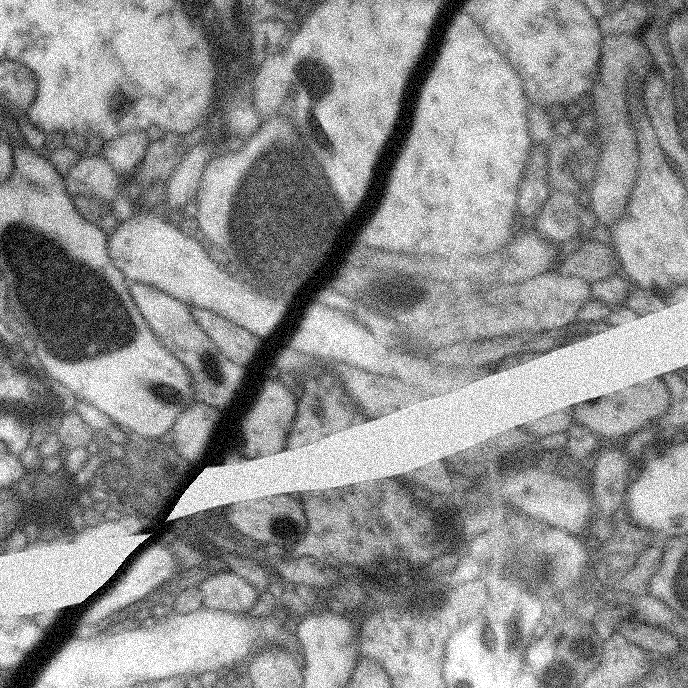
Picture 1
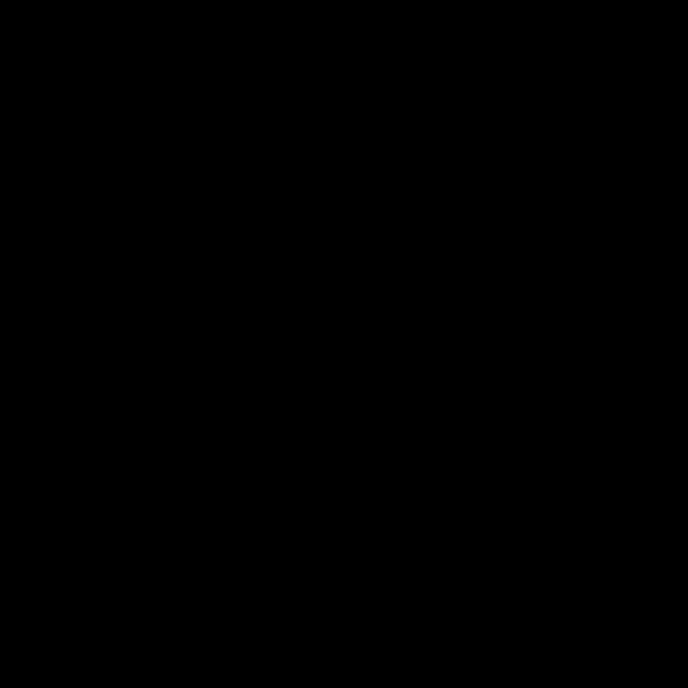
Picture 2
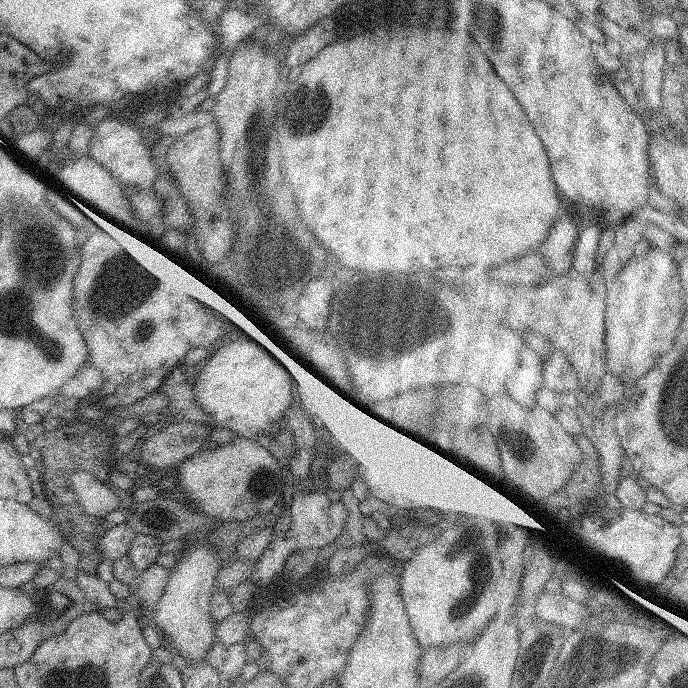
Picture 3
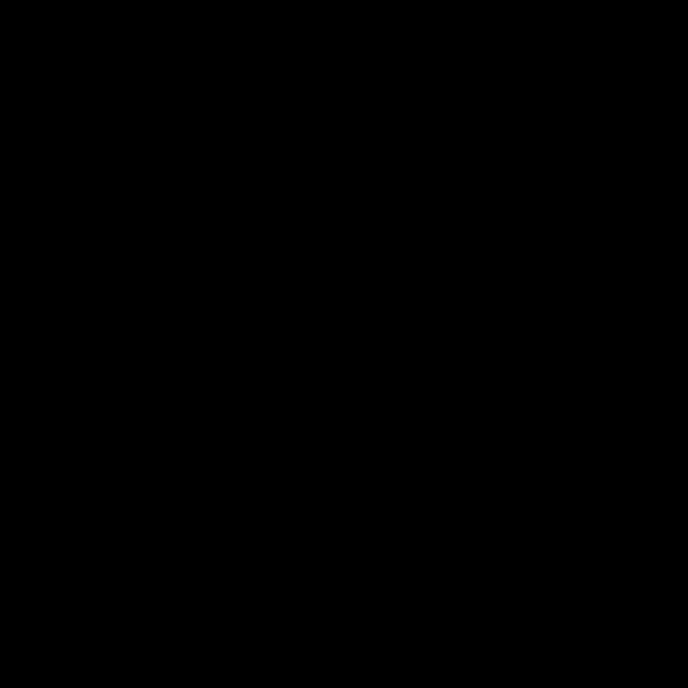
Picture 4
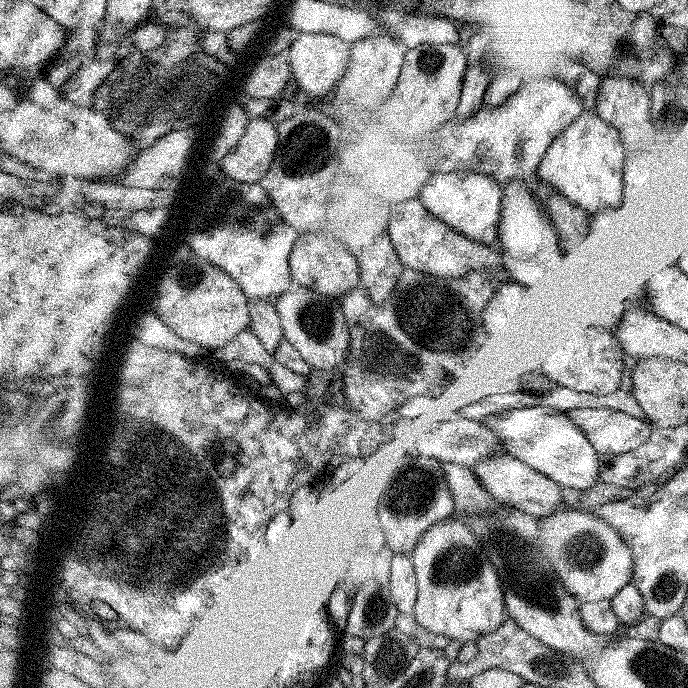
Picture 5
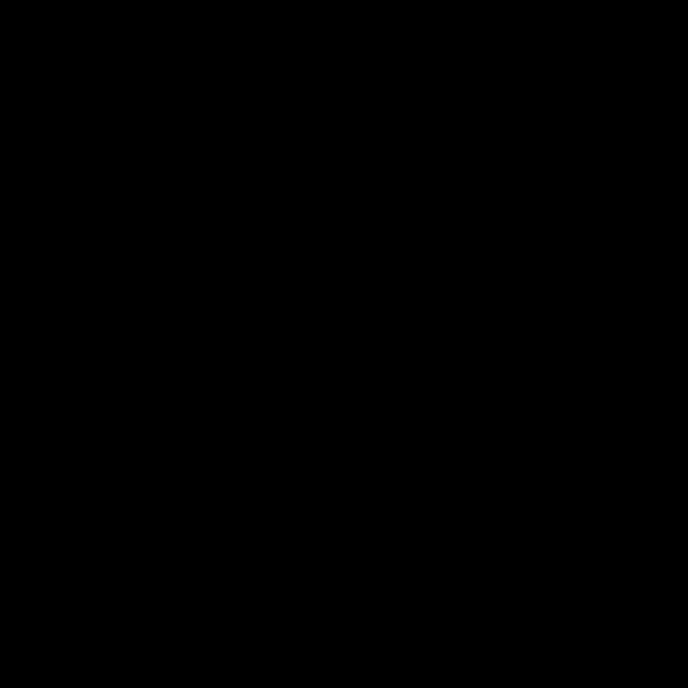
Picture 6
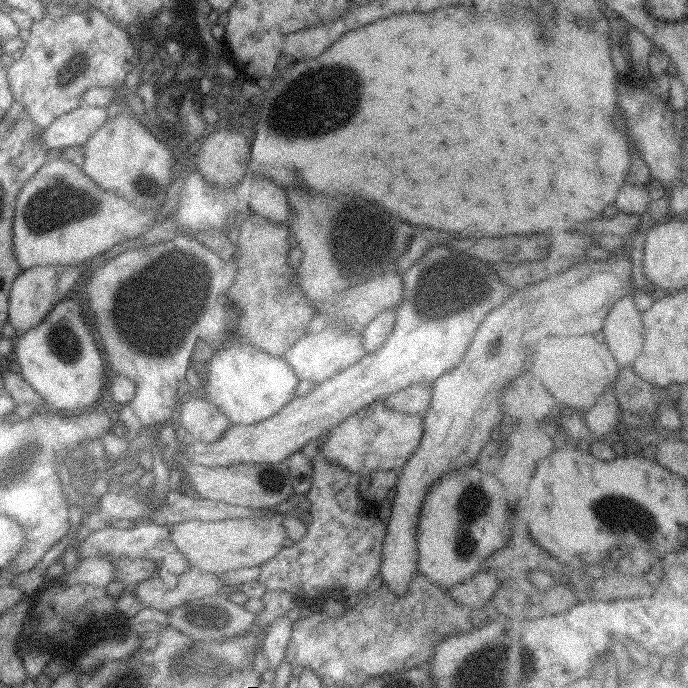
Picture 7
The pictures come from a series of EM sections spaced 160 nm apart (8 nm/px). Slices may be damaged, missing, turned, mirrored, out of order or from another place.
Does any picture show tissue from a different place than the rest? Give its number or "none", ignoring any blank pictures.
5

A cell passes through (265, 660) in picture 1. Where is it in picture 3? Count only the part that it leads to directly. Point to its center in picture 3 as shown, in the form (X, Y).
(183, 613)

